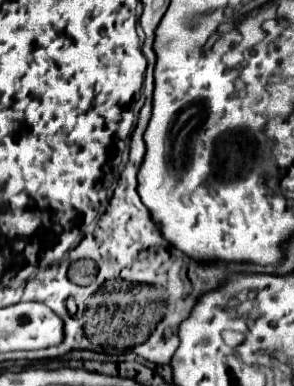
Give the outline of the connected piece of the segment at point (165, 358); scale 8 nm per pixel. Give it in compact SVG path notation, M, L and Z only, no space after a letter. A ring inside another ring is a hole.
M150 334L150 338L146 338L142 346L138 346L138 356L154 364L168 364L176 348L178 348L178 338L154 338L154 334Z

